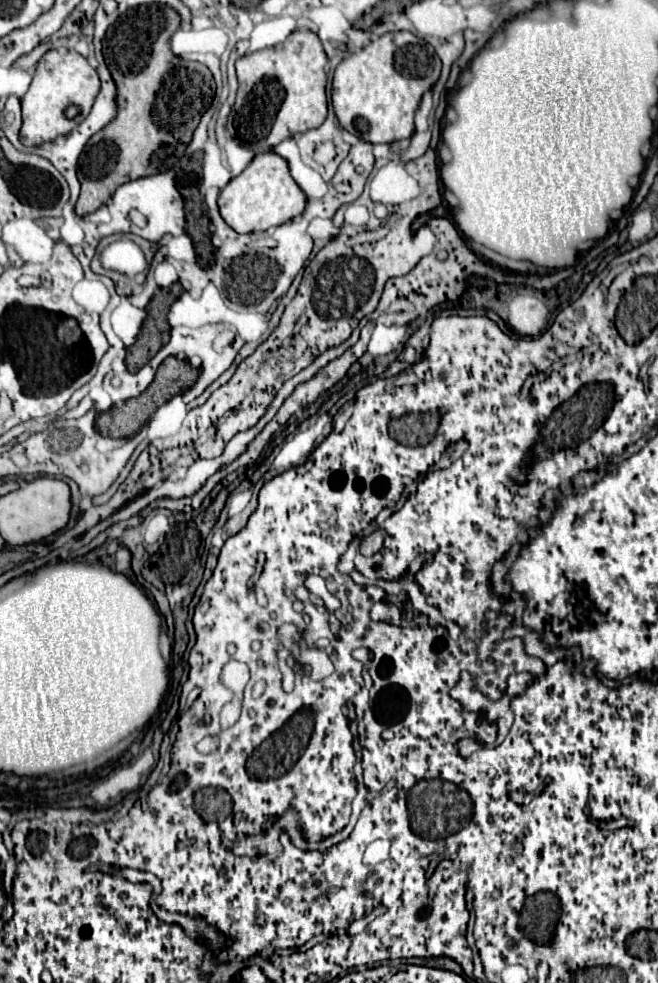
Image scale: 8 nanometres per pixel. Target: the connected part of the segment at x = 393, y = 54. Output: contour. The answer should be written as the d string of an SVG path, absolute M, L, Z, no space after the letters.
M388 32L360 52L346 56L334 72L332 106L344 130L370 142L396 142L414 134L414 114L420 98L438 82L442 62L426 40L412 32Z

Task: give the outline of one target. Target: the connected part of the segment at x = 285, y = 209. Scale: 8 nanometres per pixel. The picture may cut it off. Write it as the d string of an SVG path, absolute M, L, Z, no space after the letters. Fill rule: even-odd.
M264 152L254 156L250 166L236 178L232 178L218 196L218 208L228 226L236 232L256 232L268 230L270 226L280 226L294 216L300 216L306 206L306 196L296 186L288 170L288 162L274 152Z

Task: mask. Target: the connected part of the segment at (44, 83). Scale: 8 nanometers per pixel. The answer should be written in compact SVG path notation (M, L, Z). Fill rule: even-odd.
M50 50L36 66L36 74L28 92L22 96L22 130L24 146L40 146L56 136L70 134L88 114L100 92L98 72L88 60L74 50Z

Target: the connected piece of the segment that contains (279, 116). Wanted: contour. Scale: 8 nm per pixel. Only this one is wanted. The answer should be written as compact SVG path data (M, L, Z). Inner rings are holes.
M296 30L292 32L284 42L264 48L264 50L256 50L250 52L242 58L236 60L236 72L238 72L238 96L236 96L236 104L232 108L232 114L228 116L228 132L234 140L238 140L240 144L252 148L254 152L262 152L268 150L276 144L280 144L282 140L286 140L286 136L292 136L296 132L306 132L312 128L318 128L324 120L326 120L326 52L324 46L318 38L318 34L314 34L312 30Z

